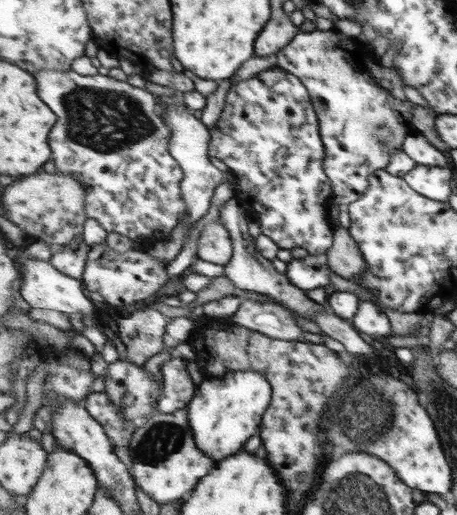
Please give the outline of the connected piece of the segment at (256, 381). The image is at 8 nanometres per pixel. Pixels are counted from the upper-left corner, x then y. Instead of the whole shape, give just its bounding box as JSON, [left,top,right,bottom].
[187,370,272,461]

